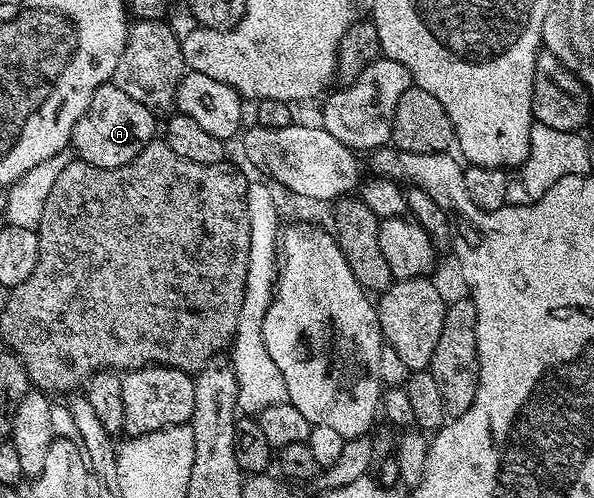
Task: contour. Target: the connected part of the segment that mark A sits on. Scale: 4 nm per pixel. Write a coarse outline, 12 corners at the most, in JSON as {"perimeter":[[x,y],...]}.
{"perimeter":[[113,83],[99,86],[71,148],[118,168],[154,143],[158,117]]}

